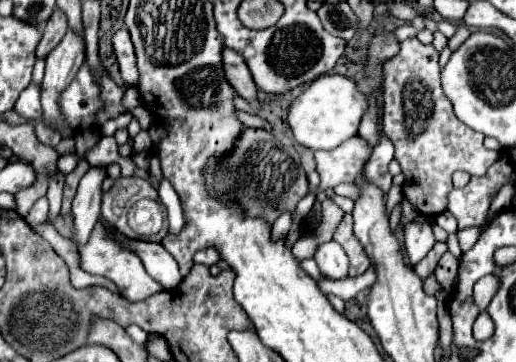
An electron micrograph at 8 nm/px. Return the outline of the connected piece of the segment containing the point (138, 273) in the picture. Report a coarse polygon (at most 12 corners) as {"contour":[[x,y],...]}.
{"contour":[[73,215],[55,227],[73,241],[81,269],[103,275],[125,299],[143,301],[163,291],[139,255],[101,221],[87,243],[73,239]]}

